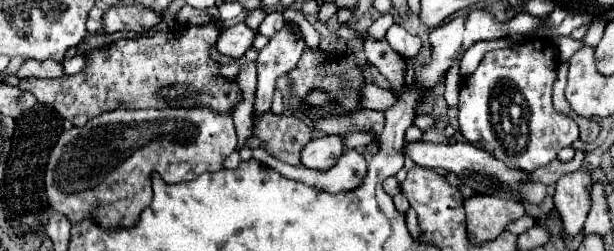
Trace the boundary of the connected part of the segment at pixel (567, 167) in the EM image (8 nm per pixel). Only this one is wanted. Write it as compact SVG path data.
M575 150L575 156L570 162L558 162L555 159L548 165L538 168L529 174L530 181L540 181L546 185L555 183L562 175L574 172L581 167L585 155L581 150Z

